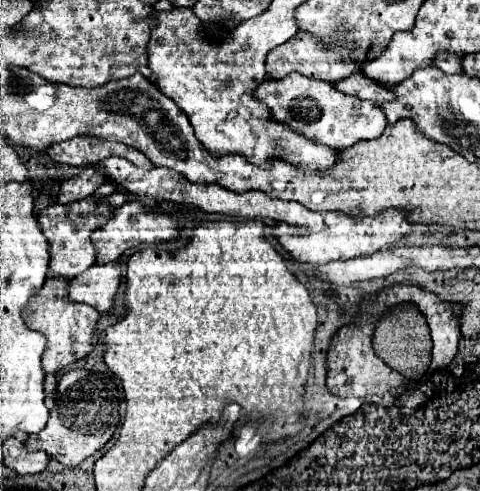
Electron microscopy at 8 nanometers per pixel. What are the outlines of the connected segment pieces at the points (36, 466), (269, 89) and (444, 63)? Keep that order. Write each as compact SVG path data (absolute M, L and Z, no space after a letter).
M8 439L4 443L4 463L14 469L18 475L36 475L46 469L50 455L44 451L30 453L24 449L24 443L18 439Z
M290 73L284 79L266 79L254 93L258 101L268 105L274 121L286 123L304 137L334 149L348 149L362 139L378 139L386 129L386 115L380 105L344 95L334 89L332 83L312 79L302 73Z
M442 53L436 57L434 65L438 69L442 69L444 73L462 73L462 57L460 55L450 55L450 53Z

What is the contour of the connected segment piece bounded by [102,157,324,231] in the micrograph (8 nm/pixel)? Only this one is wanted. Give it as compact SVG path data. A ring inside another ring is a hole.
M110 157L106 161L102 161L102 167L108 175L108 179L116 185L120 185L122 189L126 189L132 195L138 197L156 197L160 201L174 201L180 205L196 205L206 213L224 213L224 215L234 215L234 217L244 217L244 219L254 219L254 217L262 217L262 219L274 219L274 221L284 221L288 225L298 225L298 227L308 227L310 231L320 231L324 229L324 219L322 213L314 213L310 209L306 209L304 205L296 203L296 201L282 201L282 199L272 199L266 197L262 191L248 191L248 193L234 193L224 189L222 185L208 185L208 183L190 183L184 175L180 173L172 173L172 169L164 169L164 167L156 167L152 171L140 169L136 165L132 165L130 161L122 159L122 157Z

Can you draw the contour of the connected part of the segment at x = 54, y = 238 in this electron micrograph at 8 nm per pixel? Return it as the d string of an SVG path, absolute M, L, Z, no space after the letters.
M88 197L84 201L76 201L72 205L52 205L44 213L38 215L38 223L42 233L50 245L50 269L58 275L74 279L78 273L86 271L90 265L96 263L96 249L92 245L92 231L104 225L108 213L114 207L108 205L106 197Z

